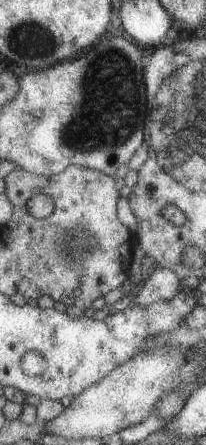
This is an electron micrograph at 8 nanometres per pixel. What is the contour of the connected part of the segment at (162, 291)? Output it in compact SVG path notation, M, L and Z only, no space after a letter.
M157 267L155 273L147 280L143 289L135 298L135 305L150 307L156 301L172 301L184 289L178 273L164 267Z

